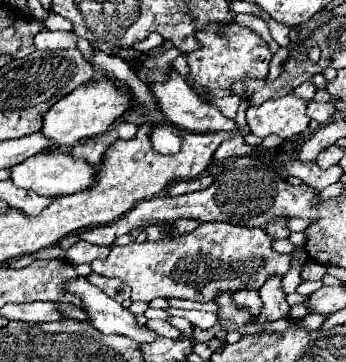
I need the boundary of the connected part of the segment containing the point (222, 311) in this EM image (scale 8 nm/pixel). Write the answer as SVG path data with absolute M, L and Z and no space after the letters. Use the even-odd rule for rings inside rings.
M231 293L229 295L219 295L215 299L215 303L219 303L219 317L225 317L225 319L231 319L235 323L247 323L249 313L241 311L233 301L231 301Z

